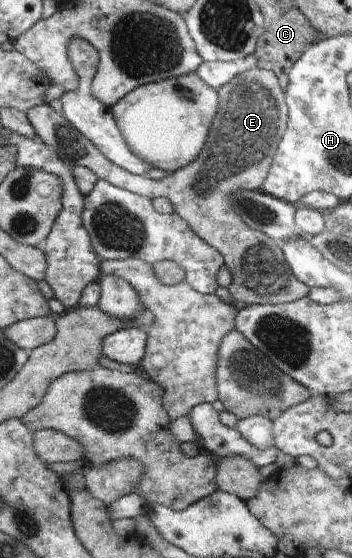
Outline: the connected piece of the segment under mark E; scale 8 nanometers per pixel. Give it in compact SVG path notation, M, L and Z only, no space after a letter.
M257 67L236 74L217 89L218 109L198 157L157 181L147 175L130 173L104 157L63 113L56 113L50 104L31 107L26 114L36 137L70 165L84 166L99 180L152 200L168 199L174 212L188 223L188 227L224 257L225 266L232 275L229 291L234 302L280 304L306 297L310 287L294 277L281 246L265 233L248 227L234 211L230 199L238 189L261 189L287 126L284 92L276 74L268 69Z

